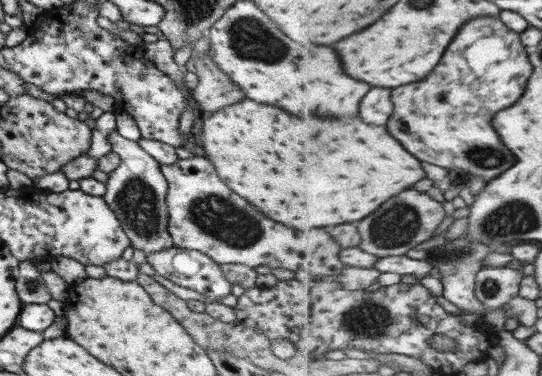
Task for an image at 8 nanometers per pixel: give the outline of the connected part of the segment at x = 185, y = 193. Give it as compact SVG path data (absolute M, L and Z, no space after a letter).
M194 156L192 159L178 159L172 165L159 165L159 168L167 181L165 195L166 231L169 233L174 246L203 253L217 264L242 264L252 269L266 265L273 272L278 270L282 275L297 275L303 279L319 280L326 278L332 280L348 266L346 262L341 260L343 247L334 241L334 237L330 235L330 229L296 231L296 229L288 229L280 223L274 223L272 219L264 217L260 211L256 211L250 203L242 201L242 197L232 193L216 177L216 171L208 159Z

